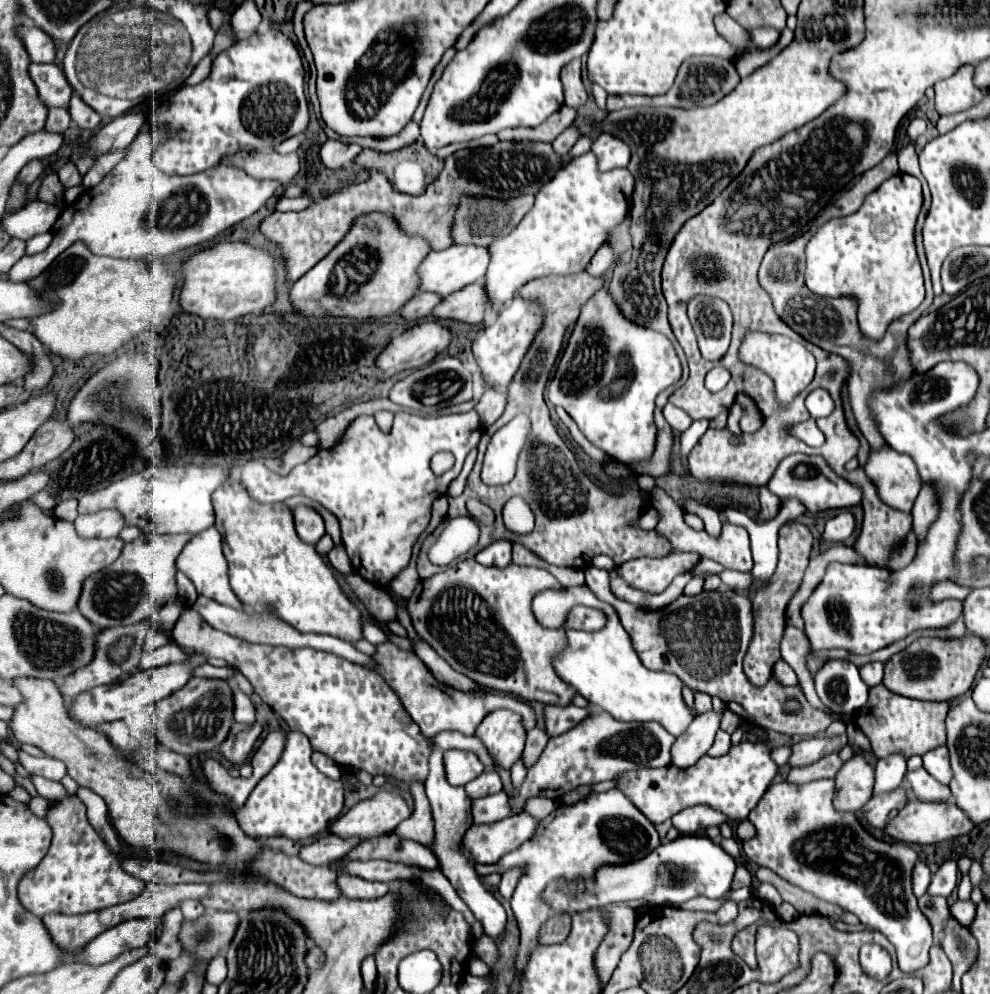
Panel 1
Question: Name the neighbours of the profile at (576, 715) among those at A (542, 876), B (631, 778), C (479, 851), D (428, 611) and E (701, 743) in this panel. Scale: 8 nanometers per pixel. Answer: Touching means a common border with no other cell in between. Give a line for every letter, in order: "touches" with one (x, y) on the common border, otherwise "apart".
A: apart
B: apart
C: apart
D: touches (557, 704)
E: apart

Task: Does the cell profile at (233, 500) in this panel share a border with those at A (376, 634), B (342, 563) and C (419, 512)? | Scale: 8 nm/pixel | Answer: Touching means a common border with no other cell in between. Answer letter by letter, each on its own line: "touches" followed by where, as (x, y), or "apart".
A: touches (361, 628)
B: touches (329, 564)
C: touches (253, 496)

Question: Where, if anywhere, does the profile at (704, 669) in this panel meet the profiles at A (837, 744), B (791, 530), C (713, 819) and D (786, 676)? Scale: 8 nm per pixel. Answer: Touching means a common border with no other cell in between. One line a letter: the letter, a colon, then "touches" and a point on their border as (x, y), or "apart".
A: touches (808, 736)
B: touches (746, 647)
C: apart
D: touches (781, 684)

